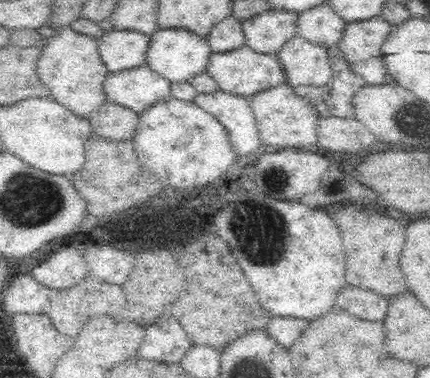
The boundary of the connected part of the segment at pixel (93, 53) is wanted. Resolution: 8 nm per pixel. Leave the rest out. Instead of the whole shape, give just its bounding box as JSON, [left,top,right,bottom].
[37,26,110,116]

